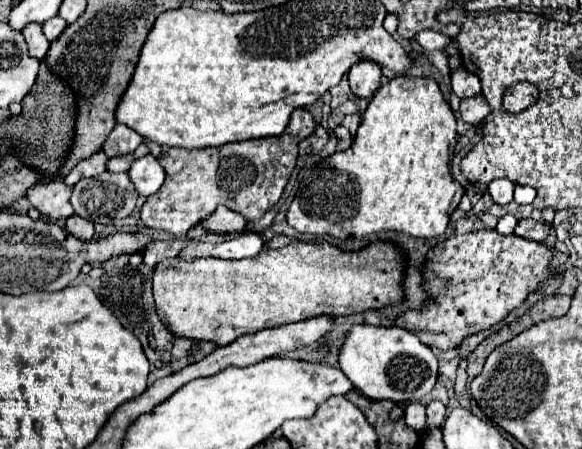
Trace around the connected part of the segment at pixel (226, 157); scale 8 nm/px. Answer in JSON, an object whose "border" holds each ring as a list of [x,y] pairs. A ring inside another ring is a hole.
{"border":[[[305,108],[291,114],[289,126],[277,138],[259,138],[223,144],[215,148],[169,148],[159,158],[165,168],[163,186],[145,200],[141,220],[145,226],[161,228],[173,236],[185,236],[187,230],[215,212],[219,204],[239,212],[247,220],[261,218],[279,198],[295,168],[299,142],[315,132],[315,120]]]}

